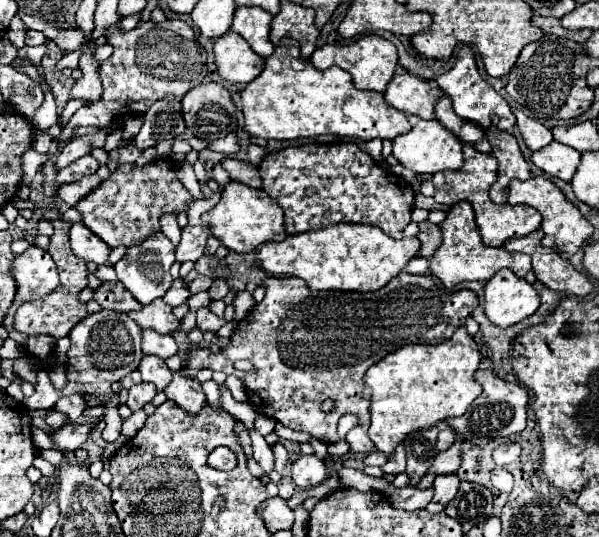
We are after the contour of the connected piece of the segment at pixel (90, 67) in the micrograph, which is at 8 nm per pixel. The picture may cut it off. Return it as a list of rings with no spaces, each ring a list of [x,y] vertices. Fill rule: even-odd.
[[[90,42],[88,48],[80,56],[82,78],[74,83],[70,92],[71,99],[90,100],[90,104],[92,104],[102,94],[102,82],[100,80],[100,74],[98,74],[100,62],[94,60],[94,52],[96,52],[96,44]]]

